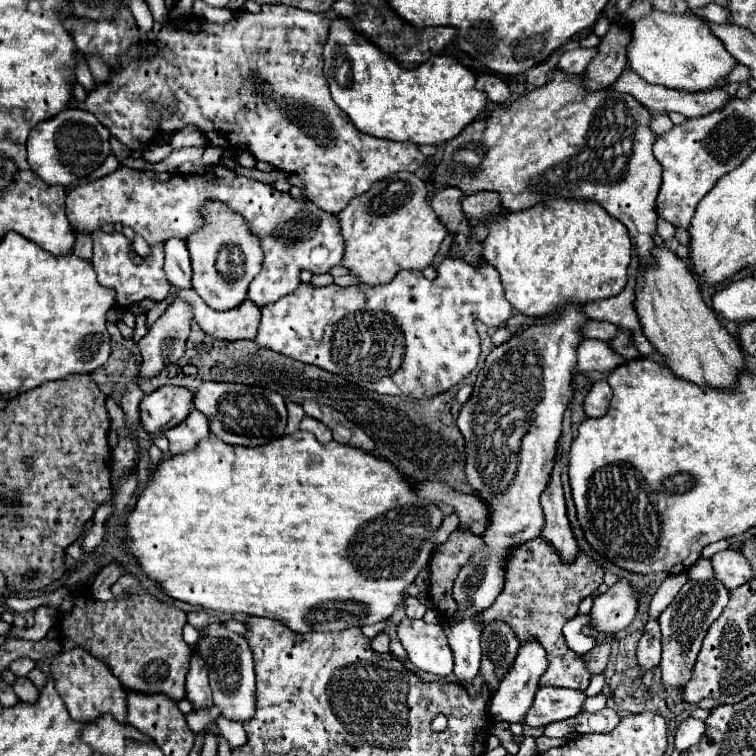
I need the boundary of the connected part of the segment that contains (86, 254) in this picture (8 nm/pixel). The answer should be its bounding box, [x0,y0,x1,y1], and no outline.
[74,236,92,260]

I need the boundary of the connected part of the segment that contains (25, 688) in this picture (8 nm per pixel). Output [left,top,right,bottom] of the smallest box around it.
[14,678,38,702]

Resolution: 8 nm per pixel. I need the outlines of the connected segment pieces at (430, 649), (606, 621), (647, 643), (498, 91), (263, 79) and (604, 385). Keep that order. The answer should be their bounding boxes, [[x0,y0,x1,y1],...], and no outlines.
[[396,618,454,676],[592,580,640,634],[638,620,660,672],[476,74,510,104],[70,6,426,214],[584,380,612,418]]

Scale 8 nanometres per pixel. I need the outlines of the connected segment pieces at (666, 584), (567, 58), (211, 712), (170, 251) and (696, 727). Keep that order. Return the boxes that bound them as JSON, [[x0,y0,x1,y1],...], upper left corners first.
[[650,574,688,618],[558,46,598,72],[186,706,221,732],[164,240,192,288],[674,716,704,752]]

